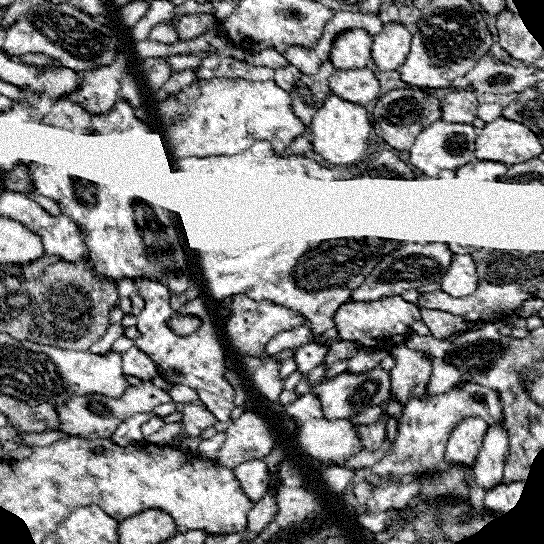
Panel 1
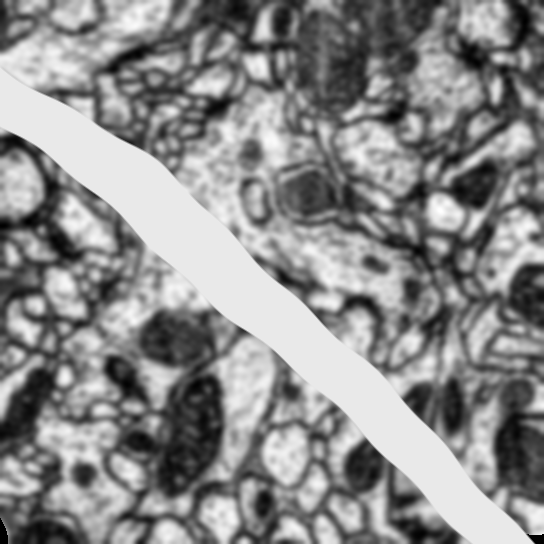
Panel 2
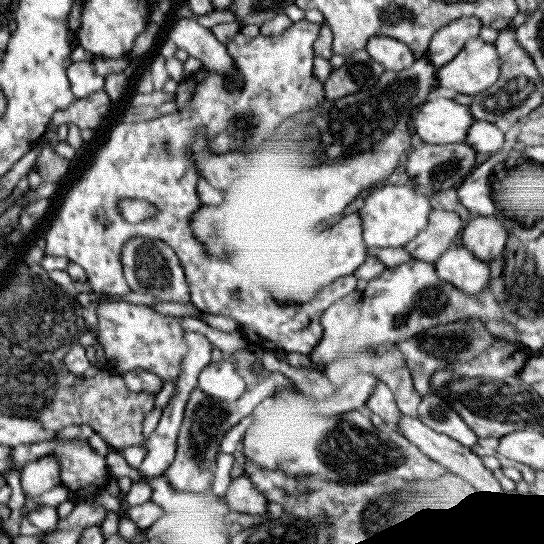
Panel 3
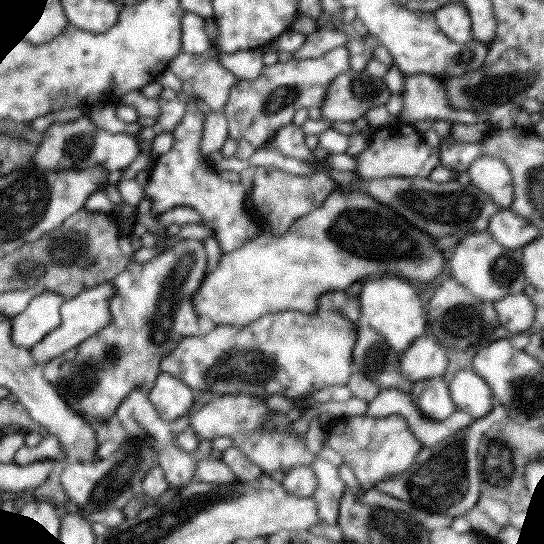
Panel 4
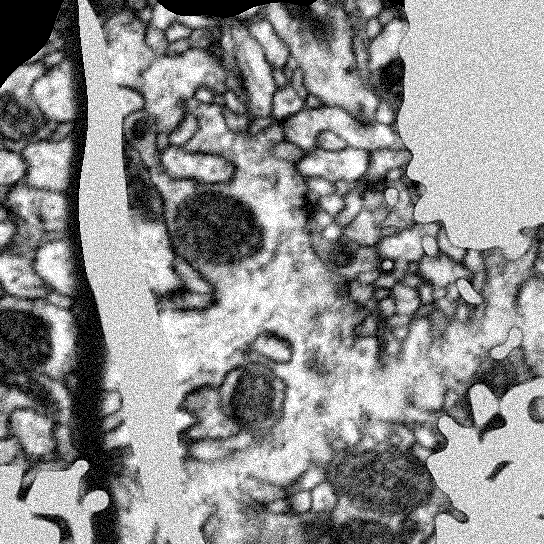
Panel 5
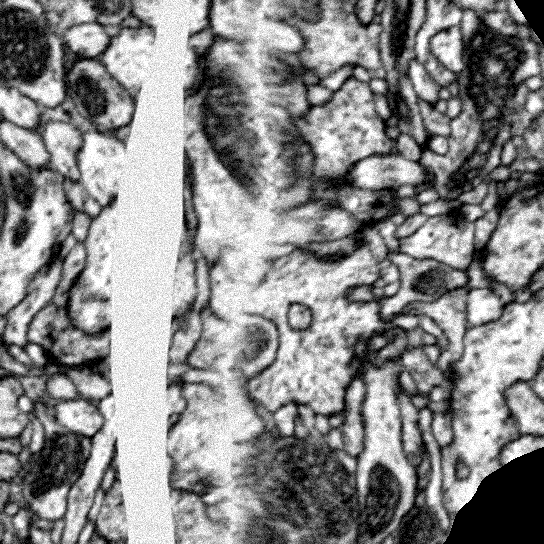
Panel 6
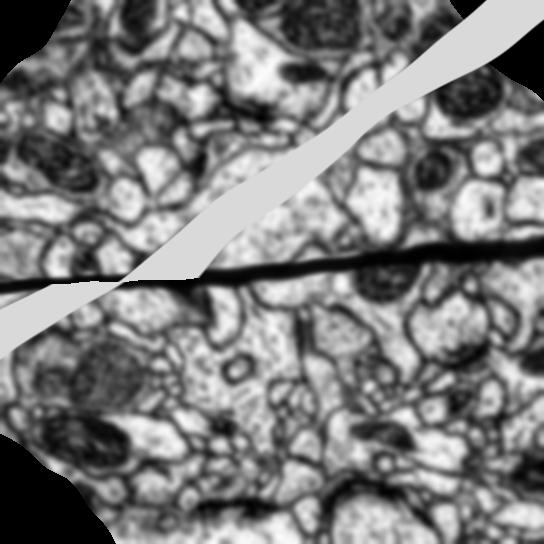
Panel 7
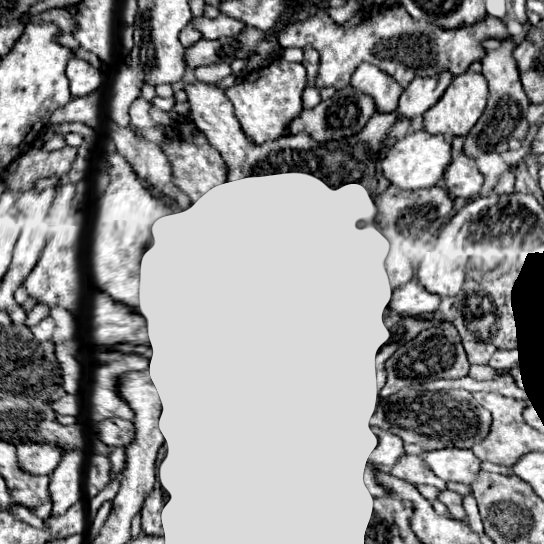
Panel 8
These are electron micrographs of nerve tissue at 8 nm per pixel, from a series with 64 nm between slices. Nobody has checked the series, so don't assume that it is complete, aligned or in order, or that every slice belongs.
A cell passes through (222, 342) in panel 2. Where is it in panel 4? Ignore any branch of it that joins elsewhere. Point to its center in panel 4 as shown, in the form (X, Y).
(281, 197)

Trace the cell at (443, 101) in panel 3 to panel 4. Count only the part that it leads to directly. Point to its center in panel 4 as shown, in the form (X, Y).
(490, 272)

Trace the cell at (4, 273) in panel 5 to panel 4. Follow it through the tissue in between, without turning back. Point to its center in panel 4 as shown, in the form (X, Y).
(425, 358)

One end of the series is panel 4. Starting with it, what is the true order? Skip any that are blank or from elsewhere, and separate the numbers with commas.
4, 1, 7, 8, 6, 3, 2, 5

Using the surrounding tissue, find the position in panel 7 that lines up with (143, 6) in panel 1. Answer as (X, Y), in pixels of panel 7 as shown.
(145, 84)

